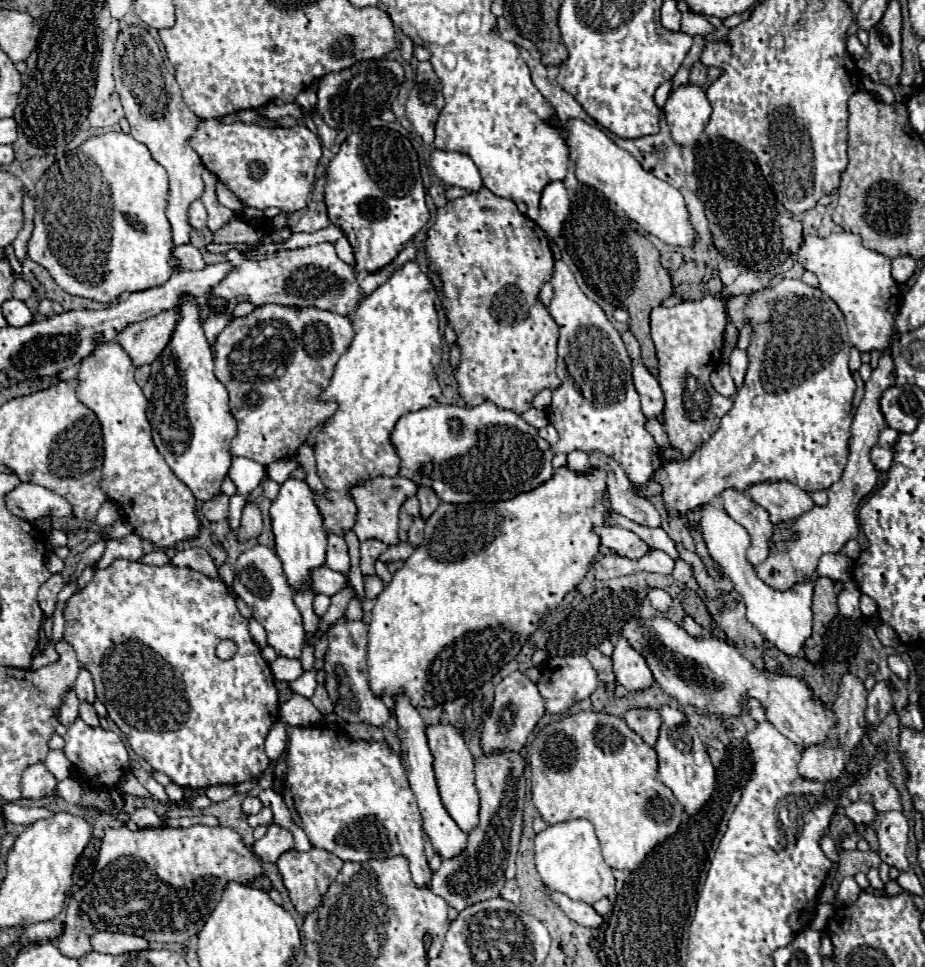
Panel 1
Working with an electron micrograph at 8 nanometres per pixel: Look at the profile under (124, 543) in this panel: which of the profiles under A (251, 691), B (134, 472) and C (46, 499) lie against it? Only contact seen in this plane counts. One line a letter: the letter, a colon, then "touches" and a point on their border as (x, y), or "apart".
A: touches (118, 559)
B: touches (137, 534)
C: apart

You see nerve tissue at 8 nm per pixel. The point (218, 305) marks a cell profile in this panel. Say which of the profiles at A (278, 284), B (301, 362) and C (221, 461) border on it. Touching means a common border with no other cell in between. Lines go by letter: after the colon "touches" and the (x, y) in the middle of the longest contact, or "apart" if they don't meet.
A: touches (223, 299)
B: touches (221, 331)
C: touches (205, 334)

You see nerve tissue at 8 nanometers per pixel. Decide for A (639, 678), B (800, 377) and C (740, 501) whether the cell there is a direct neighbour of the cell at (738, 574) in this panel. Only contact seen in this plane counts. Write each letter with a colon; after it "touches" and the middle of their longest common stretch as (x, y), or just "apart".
A: apart
B: touches (705, 504)
C: touches (745, 529)

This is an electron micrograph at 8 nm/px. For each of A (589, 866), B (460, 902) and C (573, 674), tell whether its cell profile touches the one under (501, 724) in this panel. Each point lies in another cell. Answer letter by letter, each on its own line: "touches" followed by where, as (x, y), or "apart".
A: apart
B: touches (502, 751)
C: touches (541, 697)

